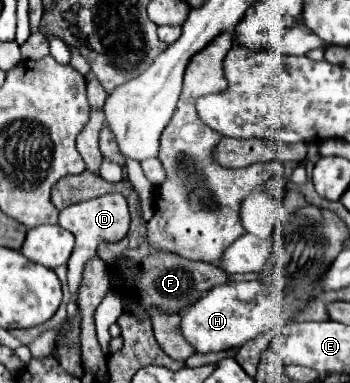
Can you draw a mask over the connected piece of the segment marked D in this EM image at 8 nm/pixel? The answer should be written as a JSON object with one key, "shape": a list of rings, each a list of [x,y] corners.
{"shape":[[[104,194],[104,196],[94,198],[94,200],[70,204],[68,208],[64,208],[60,212],[58,224],[62,228],[70,230],[76,236],[76,246],[74,246],[74,252],[72,252],[72,256],[68,260],[68,286],[70,286],[72,296],[76,298],[84,264],[92,258],[92,254],[96,254],[96,248],[98,248],[100,242],[104,242],[104,240],[114,242],[114,240],[124,238],[124,234],[128,232],[130,214],[128,214],[128,206],[126,206],[124,196],[120,196],[120,194]]]}

